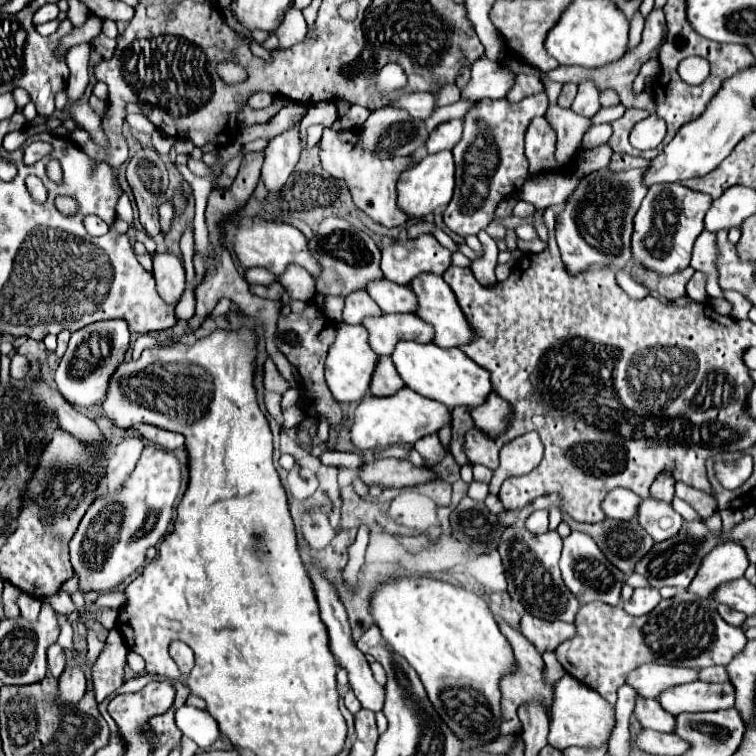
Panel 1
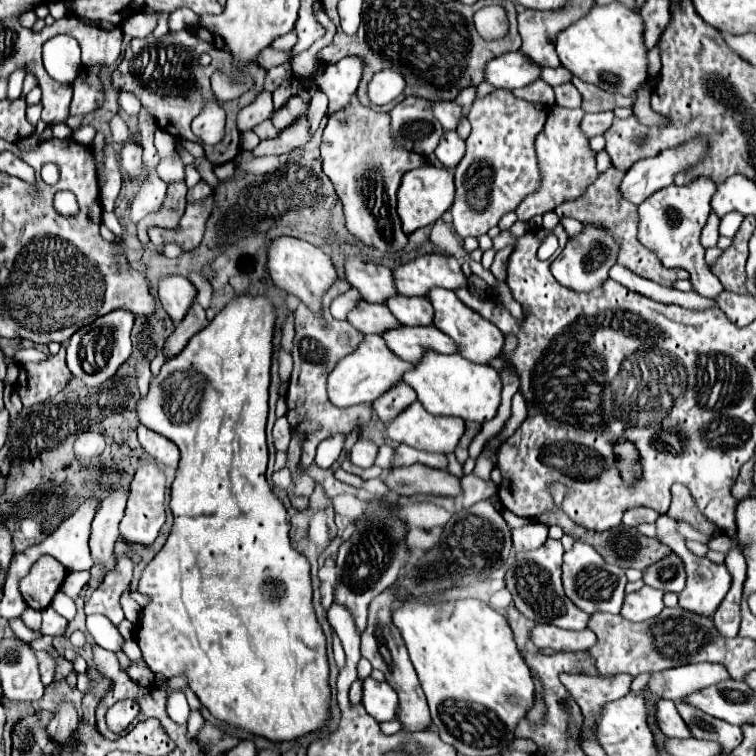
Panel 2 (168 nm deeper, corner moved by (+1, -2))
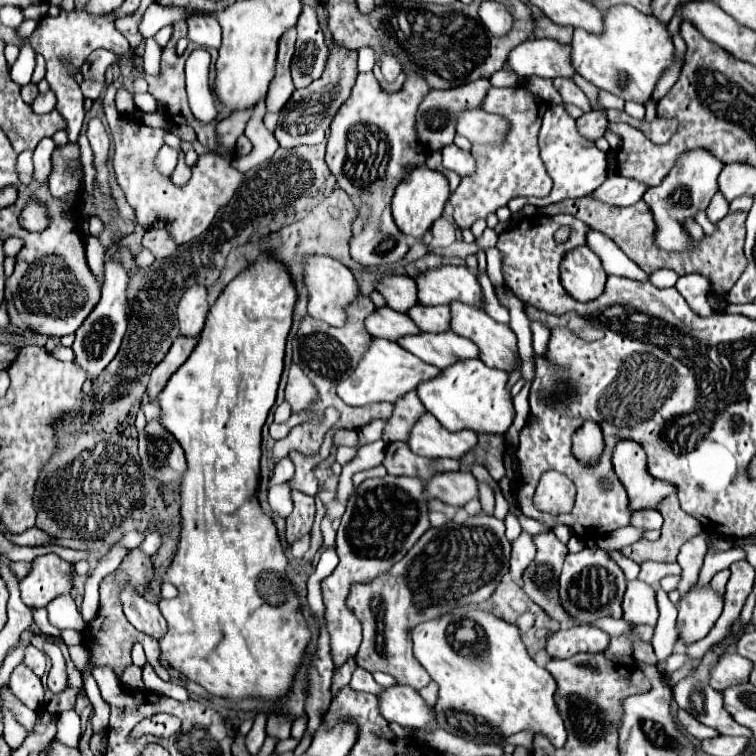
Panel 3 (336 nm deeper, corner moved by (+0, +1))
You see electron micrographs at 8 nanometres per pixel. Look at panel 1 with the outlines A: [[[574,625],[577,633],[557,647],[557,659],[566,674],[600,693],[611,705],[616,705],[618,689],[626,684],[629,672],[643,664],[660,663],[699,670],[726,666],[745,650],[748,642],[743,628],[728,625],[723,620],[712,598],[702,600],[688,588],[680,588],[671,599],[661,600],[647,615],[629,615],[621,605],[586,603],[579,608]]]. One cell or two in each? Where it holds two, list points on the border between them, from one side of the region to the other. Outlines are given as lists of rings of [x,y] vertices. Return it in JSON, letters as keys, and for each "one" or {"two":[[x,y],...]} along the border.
{"A":"one"}

